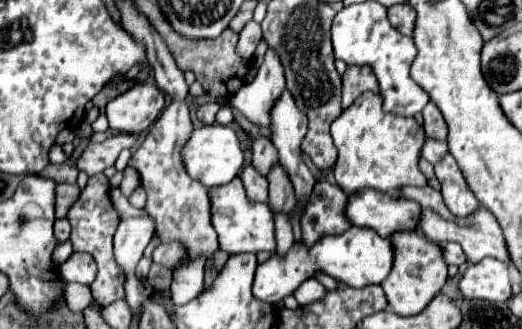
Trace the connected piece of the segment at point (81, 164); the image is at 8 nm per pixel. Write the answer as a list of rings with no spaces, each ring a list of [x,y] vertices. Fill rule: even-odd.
[[[117,134],[117,136],[109,136],[101,144],[89,144],[85,148],[85,152],[81,154],[81,158],[77,162],[77,168],[87,172],[89,176],[99,174],[105,168],[115,164],[121,150],[133,148],[135,142],[137,142],[135,134]]]

